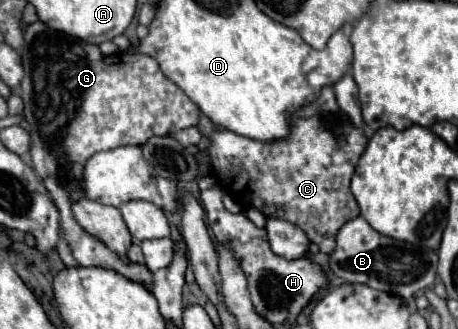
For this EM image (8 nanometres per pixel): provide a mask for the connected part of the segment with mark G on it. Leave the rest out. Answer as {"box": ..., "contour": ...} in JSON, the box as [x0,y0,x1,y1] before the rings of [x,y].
{"box":[21,22,199,290],"contour":[[[43,22],[29,24],[25,30],[25,48],[23,48],[23,68],[25,78],[21,82],[21,98],[25,102],[25,118],[31,124],[31,160],[33,168],[39,178],[45,182],[45,188],[53,196],[59,212],[61,212],[61,226],[65,230],[67,242],[73,248],[73,256],[81,266],[105,266],[115,268],[119,274],[127,276],[129,280],[141,282],[147,290],[151,290],[151,272],[143,264],[125,264],[121,258],[109,250],[103,242],[87,234],[73,218],[71,202],[83,198],[81,190],[81,174],[87,158],[99,150],[111,150],[117,144],[127,146],[141,146],[151,136],[165,136],[177,130],[197,126],[199,122],[199,108],[189,102],[183,90],[177,84],[167,80],[157,66],[157,62],[141,52],[119,52],[113,56],[103,56],[99,46],[85,44],[79,38],[67,36],[63,32],[47,28]]]}

